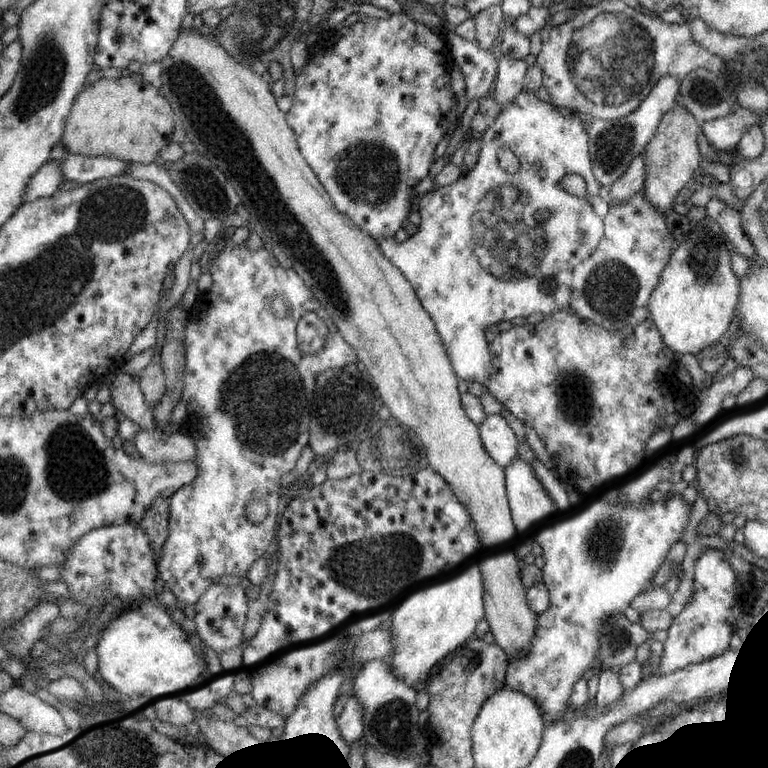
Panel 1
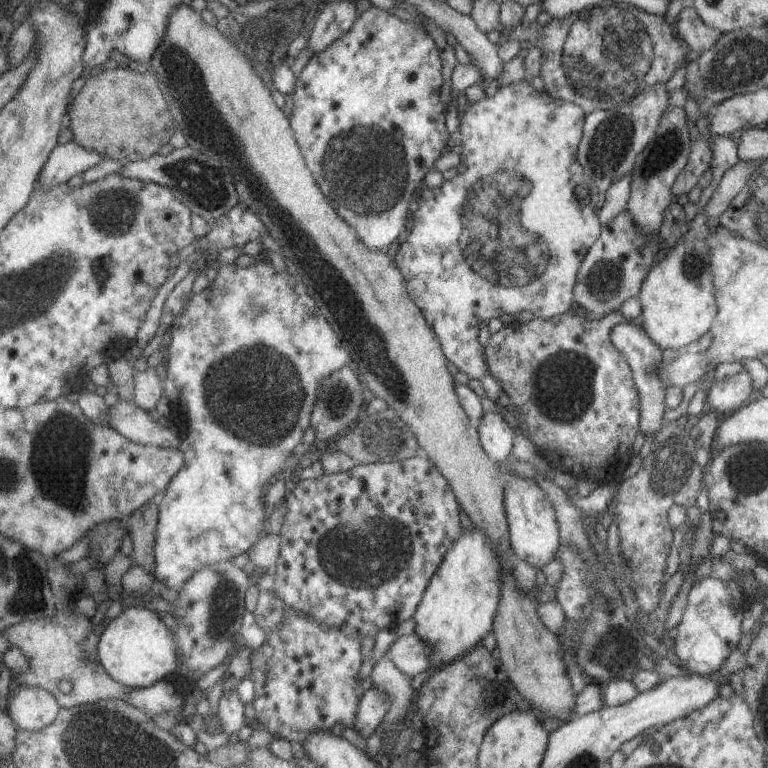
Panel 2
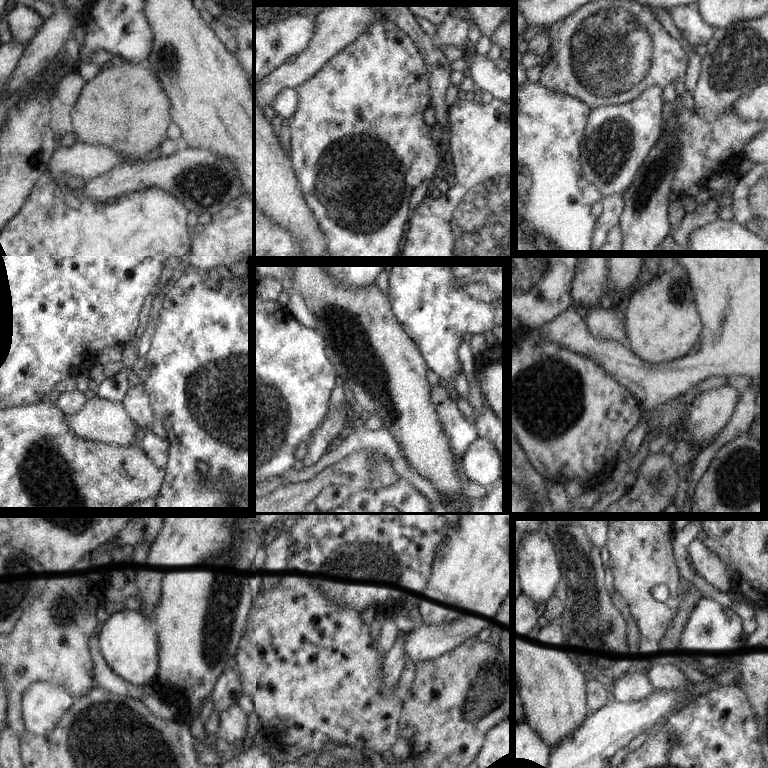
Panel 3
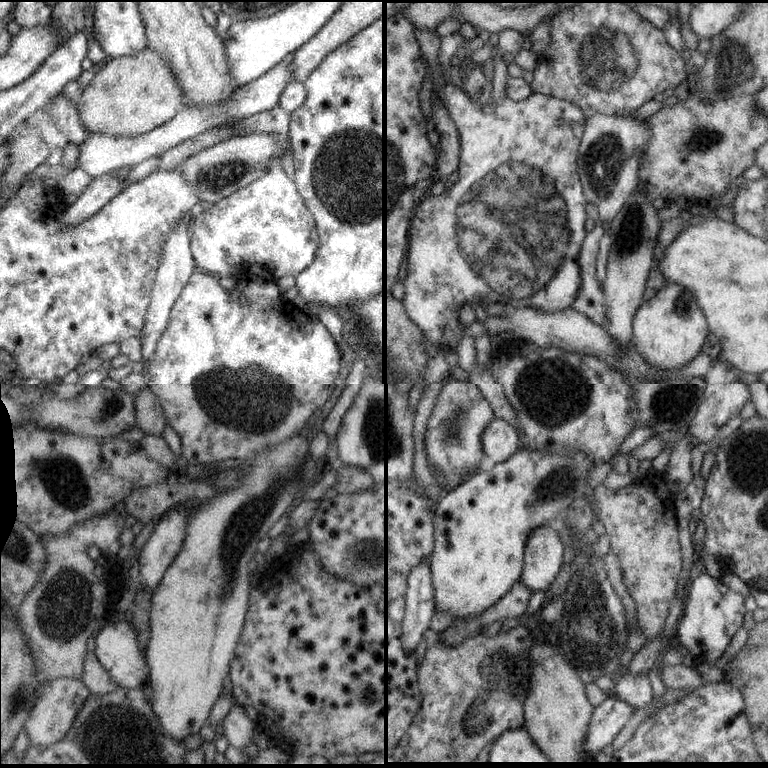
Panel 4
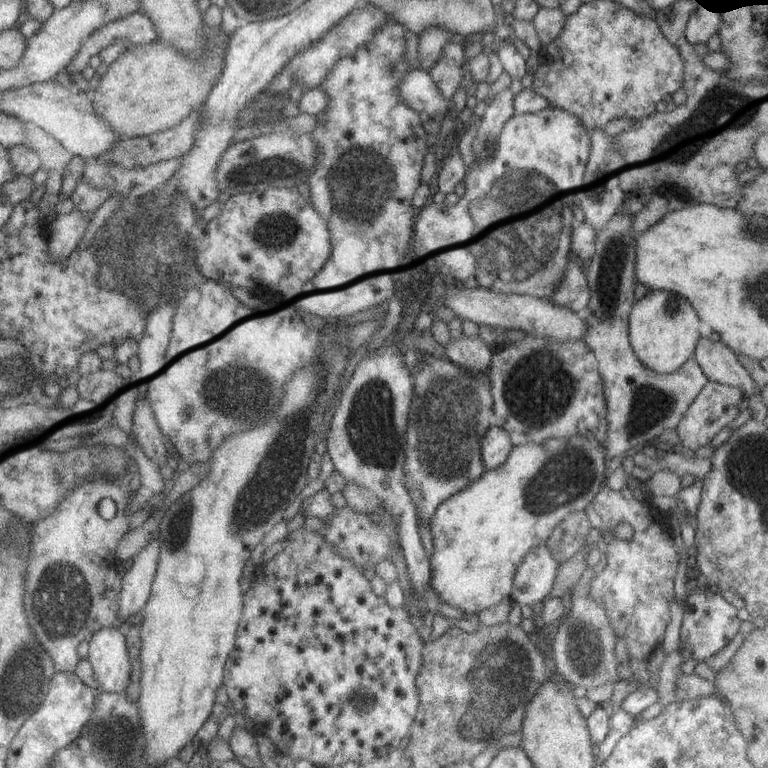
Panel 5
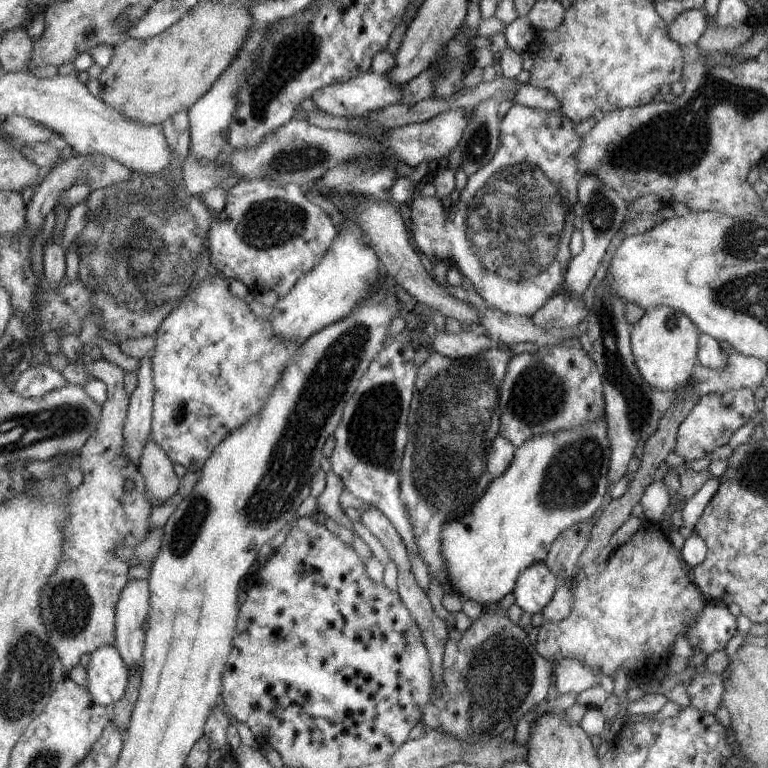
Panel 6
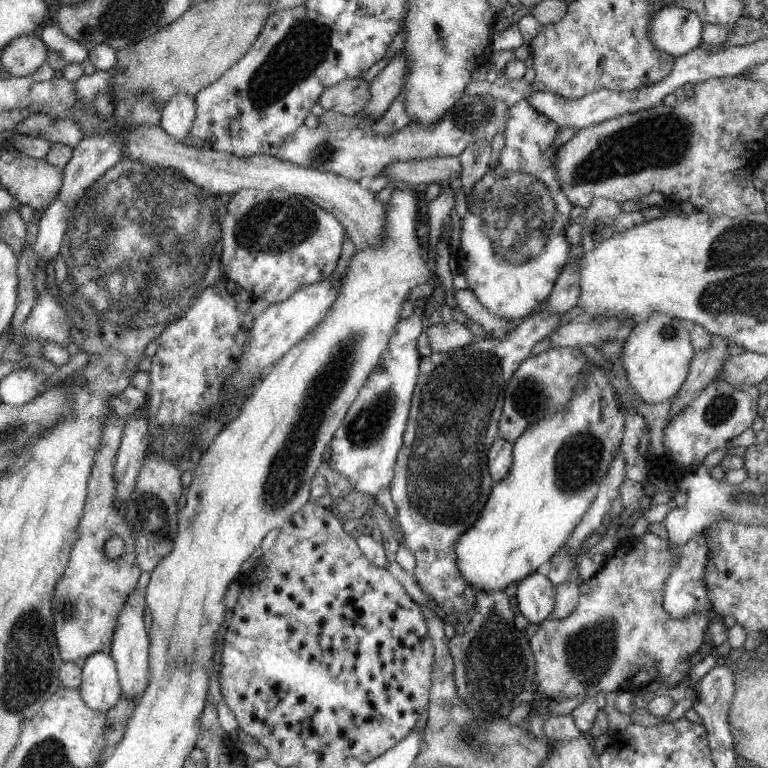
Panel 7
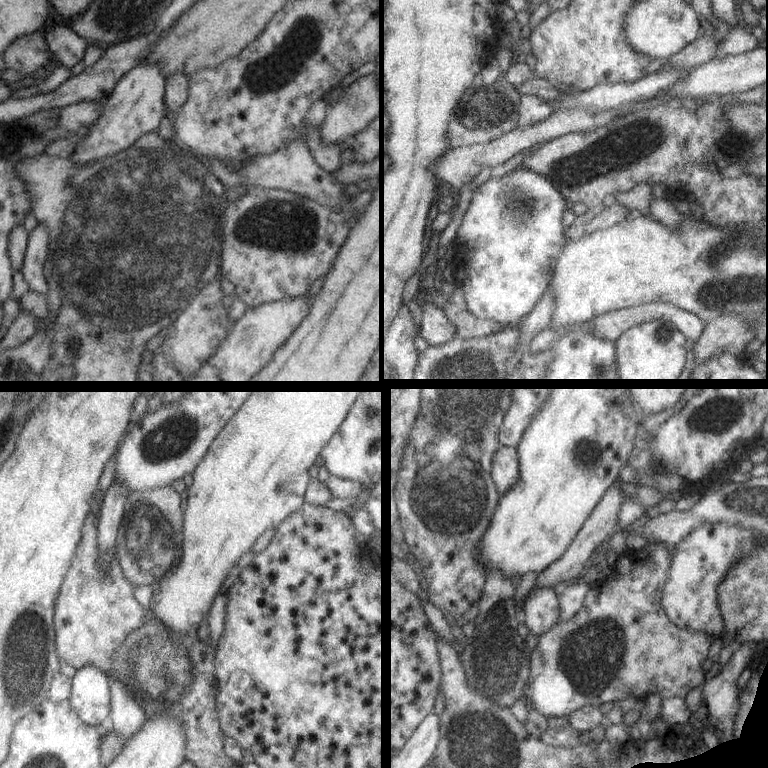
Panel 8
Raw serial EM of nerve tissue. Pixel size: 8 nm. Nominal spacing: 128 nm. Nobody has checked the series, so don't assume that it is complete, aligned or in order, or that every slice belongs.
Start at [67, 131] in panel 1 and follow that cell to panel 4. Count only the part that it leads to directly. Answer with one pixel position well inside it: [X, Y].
[132, 95]

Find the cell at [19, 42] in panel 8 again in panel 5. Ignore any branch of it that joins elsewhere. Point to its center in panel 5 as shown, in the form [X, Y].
[6, 48]

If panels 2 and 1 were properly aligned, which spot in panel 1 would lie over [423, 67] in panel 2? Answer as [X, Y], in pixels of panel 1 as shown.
[425, 71]

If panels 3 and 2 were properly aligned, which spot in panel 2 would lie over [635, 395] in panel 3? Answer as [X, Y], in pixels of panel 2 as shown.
[644, 386]

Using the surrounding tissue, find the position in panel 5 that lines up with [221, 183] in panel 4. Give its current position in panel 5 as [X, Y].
[227, 188]

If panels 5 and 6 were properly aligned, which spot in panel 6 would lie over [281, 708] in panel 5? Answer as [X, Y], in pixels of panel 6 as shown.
[282, 711]

